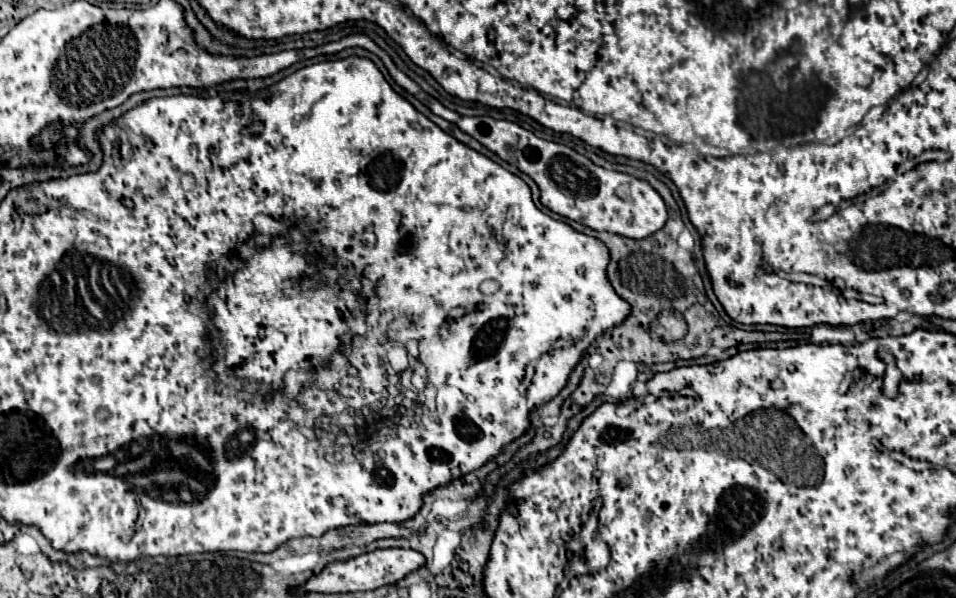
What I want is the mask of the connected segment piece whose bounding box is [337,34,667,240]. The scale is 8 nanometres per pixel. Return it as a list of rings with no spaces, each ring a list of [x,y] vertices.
[[[349,34],[349,36],[341,38],[337,42],[337,52],[345,50],[345,48],[353,48],[353,46],[361,46],[361,48],[367,48],[369,52],[377,54],[383,60],[383,64],[387,66],[393,80],[401,88],[405,88],[409,94],[413,94],[419,102],[423,102],[433,114],[457,124],[463,132],[471,134],[485,148],[495,152],[501,160],[505,160],[505,162],[517,166],[521,172],[529,174],[537,182],[537,186],[541,188],[541,204],[547,206],[551,212],[561,214],[569,220],[575,220],[575,222],[589,226],[593,230],[599,230],[599,232],[607,230],[607,232],[621,234],[627,238],[637,238],[637,240],[651,236],[653,232],[663,228],[663,224],[667,222],[667,206],[665,206],[663,198],[659,196],[659,192],[647,180],[639,180],[639,178],[625,174],[625,172],[601,168],[601,166],[593,164],[587,156],[583,156],[563,144],[555,144],[555,142],[537,138],[533,132],[521,128],[515,122],[495,120],[491,116],[473,116],[471,118],[471,116],[461,116],[457,112],[451,112],[441,102],[437,102],[435,98],[425,94],[411,78],[407,78],[393,64],[393,60],[387,56],[387,52],[383,52],[367,34]]]

